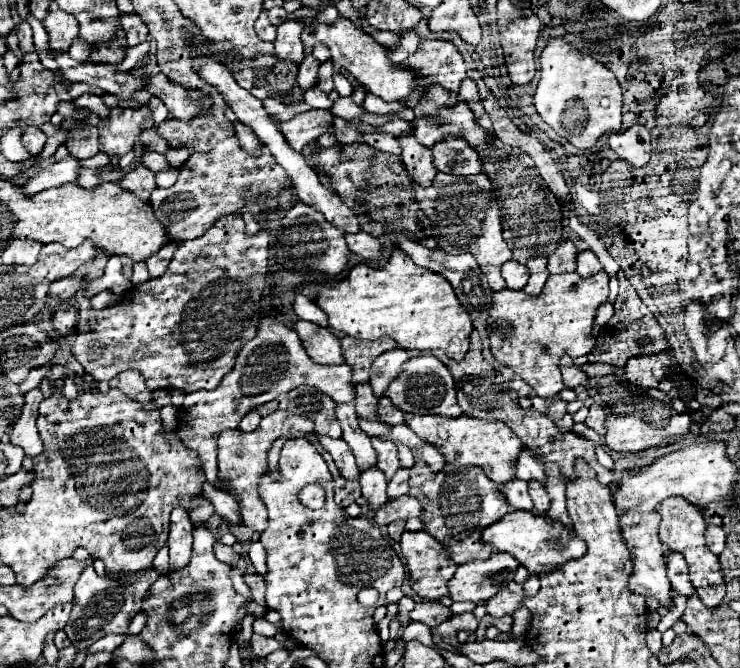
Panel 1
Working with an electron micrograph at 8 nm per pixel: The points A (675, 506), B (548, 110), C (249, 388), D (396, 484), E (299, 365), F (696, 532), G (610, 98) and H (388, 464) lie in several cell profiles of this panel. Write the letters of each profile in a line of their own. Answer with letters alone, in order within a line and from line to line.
A F
B G
C E
D
H

